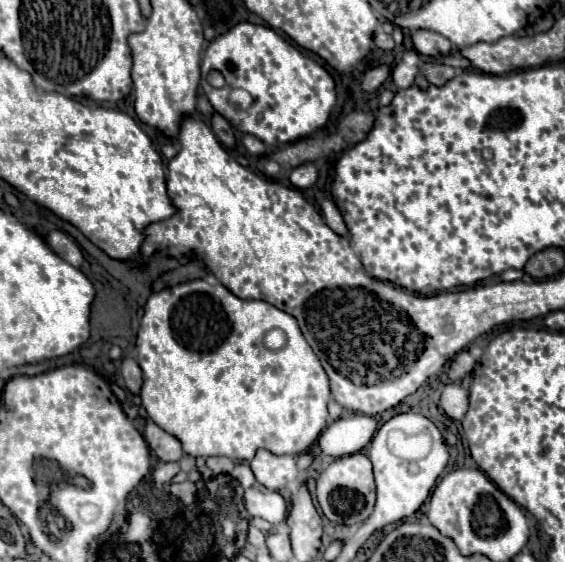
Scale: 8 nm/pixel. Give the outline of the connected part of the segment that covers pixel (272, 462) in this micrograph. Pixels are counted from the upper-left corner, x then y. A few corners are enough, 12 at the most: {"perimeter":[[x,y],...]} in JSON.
{"perimeter":[[258,450],[250,468],[260,484],[282,490],[298,478],[294,456]]}

